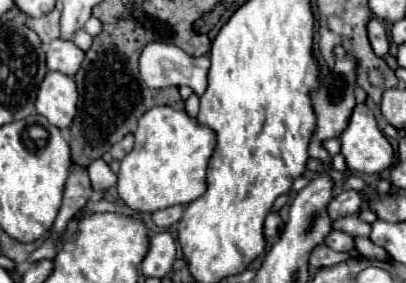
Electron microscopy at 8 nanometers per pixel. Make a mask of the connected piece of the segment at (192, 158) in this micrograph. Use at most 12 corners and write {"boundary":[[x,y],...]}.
{"boundary":[[154,107],[120,161],[118,195],[136,213],[204,191],[214,133]]}

